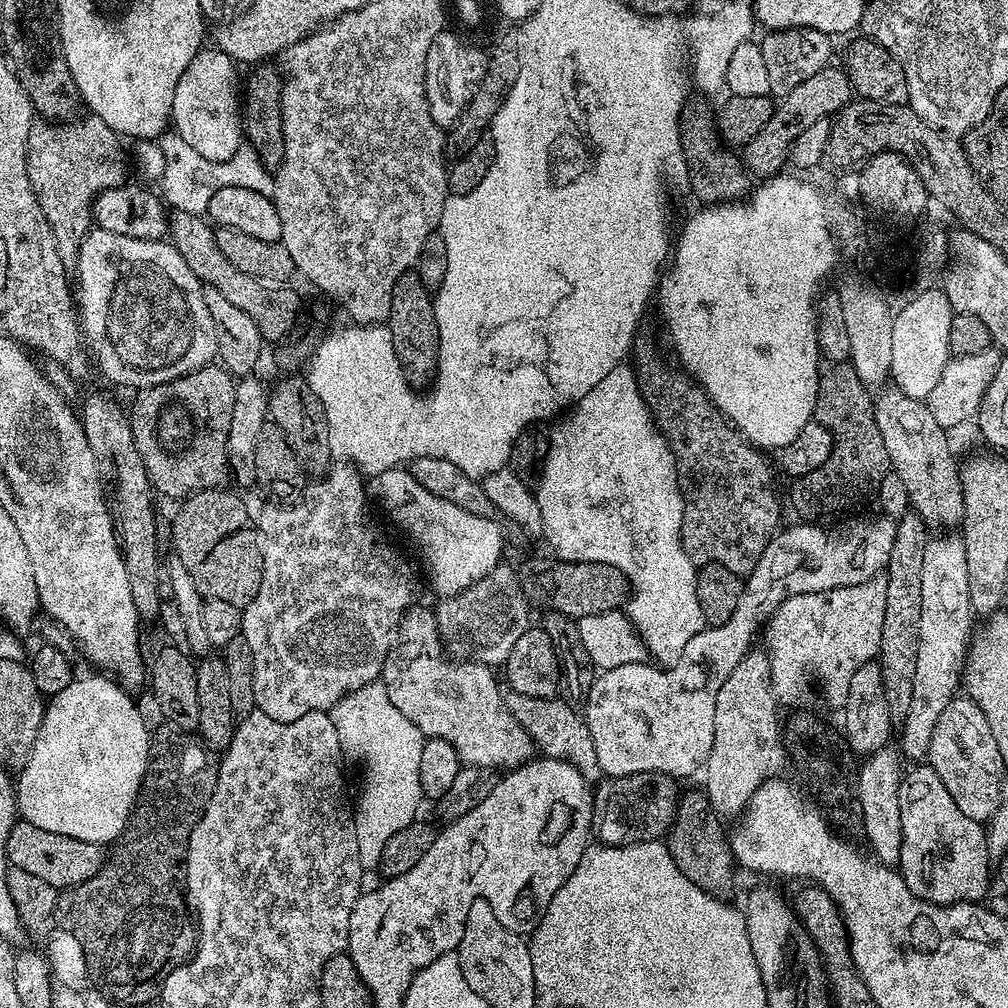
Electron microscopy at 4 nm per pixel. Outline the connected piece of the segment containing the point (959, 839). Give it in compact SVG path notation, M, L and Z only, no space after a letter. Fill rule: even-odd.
M912 766L909 772L907 769L903 773L900 805L902 850L898 871L908 889L931 904L970 904L983 901L989 895L990 863L985 825L974 818L966 818L966 814L958 810L954 798L950 798L950 790L946 790L942 778L938 778L930 766Z

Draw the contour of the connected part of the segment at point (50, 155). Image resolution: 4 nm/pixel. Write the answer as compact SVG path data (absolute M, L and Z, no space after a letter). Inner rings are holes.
M91 114L81 115L71 122L40 122L32 129L28 139L28 177L42 206L42 214L46 214L50 230L54 230L54 242L58 242L58 256L69 270L75 269L82 242L94 227L92 203L107 188L118 188L129 179L126 148L124 152L120 143L121 137L114 130L110 130L110 126L102 122L102 118Z

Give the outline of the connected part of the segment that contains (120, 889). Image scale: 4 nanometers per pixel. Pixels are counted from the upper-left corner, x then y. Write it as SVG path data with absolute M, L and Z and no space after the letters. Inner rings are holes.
M164 728L160 736L156 736L156 748L148 745L148 768L144 771L144 781L140 784L140 792L136 796L136 804L132 807L132 813L128 816L128 824L120 837L111 845L104 861L104 869L94 878L86 878L73 888L65 888L56 897L56 915L54 924L59 931L74 934L78 943L82 945L82 954L86 954L86 970L91 987L95 991L103 992L109 1001L120 1004L148 1004L152 999L161 995L166 978L176 968L182 967L196 950L198 939L198 924L190 911L190 900L186 895L186 857L188 855L188 843L194 826L200 821L200 816L206 810L210 798L214 794L214 786L218 786L219 768L212 768L212 760L208 760L208 752L201 743L196 744L192 735L184 736L184 732L172 732L172 728Z

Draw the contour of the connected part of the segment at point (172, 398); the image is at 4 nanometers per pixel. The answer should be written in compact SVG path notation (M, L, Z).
M213 362L177 380L142 388L135 393L136 401L130 407L134 442L138 446L142 466L146 466L146 474L159 495L161 492L162 495L173 496L176 502L180 502L196 492L217 487L221 483L220 479L229 475L228 435L230 414L234 410L235 389L232 373Z

